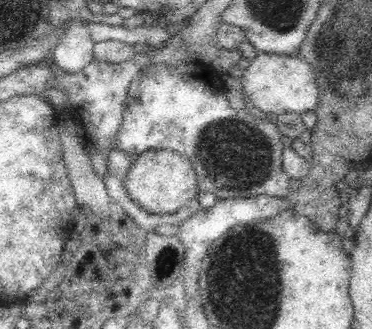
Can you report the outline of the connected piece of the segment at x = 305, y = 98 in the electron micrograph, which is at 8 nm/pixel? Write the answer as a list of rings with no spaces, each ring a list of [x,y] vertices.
[[[257,53],[255,59],[243,71],[243,91],[249,95],[249,100],[255,108],[263,113],[298,113],[299,115],[314,111],[319,103],[319,88],[317,88],[315,74],[301,58],[301,54],[269,55],[268,53]]]

